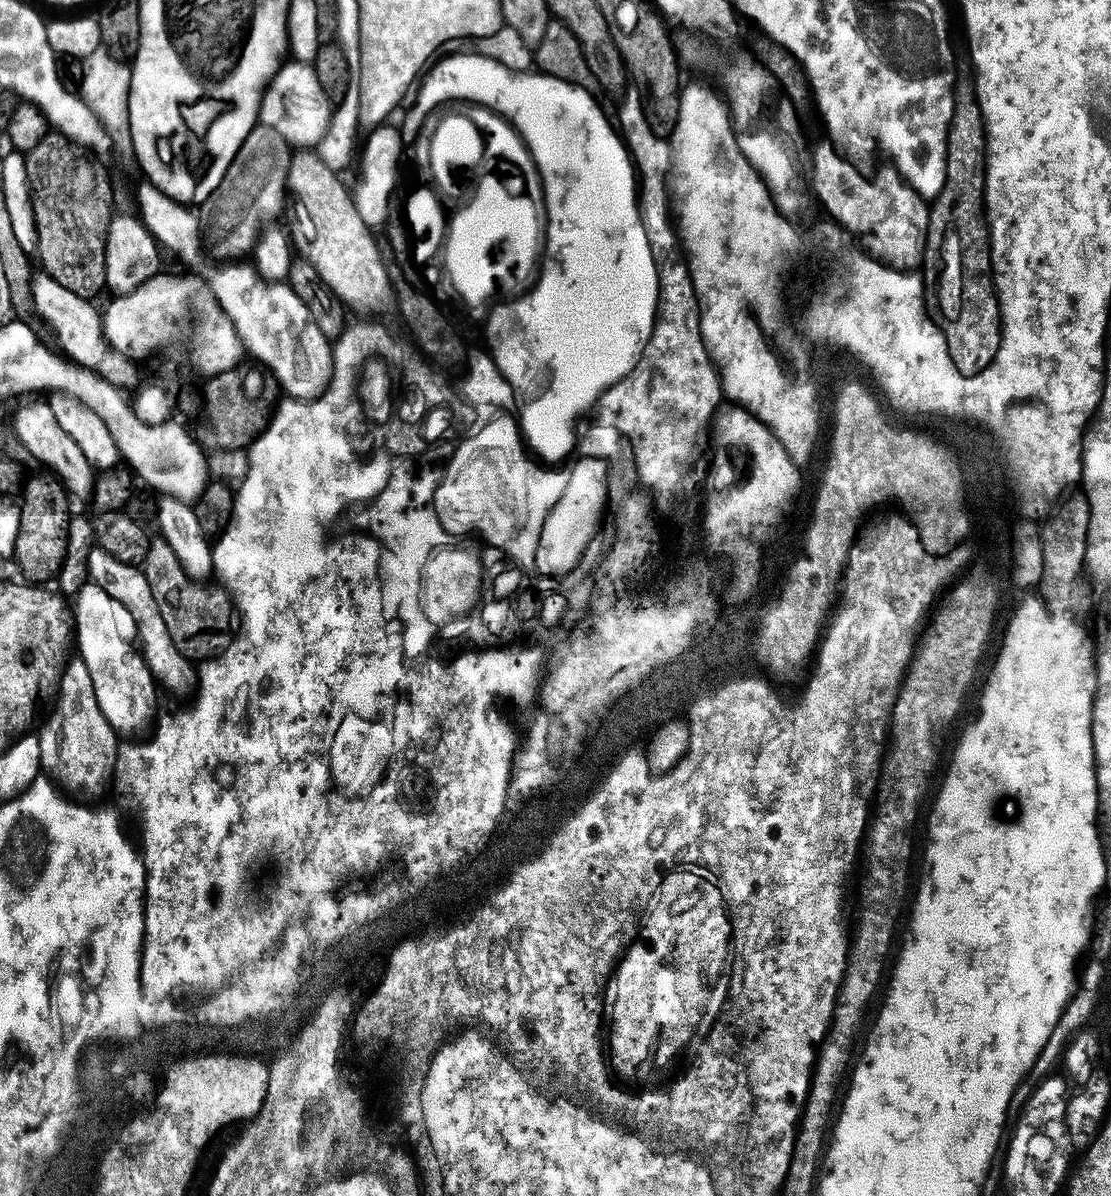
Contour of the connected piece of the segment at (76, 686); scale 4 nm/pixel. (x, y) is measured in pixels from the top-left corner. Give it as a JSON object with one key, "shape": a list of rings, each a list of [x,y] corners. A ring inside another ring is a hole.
{"shape":[[[83,662],[69,663],[62,681],[63,687],[72,691],[72,700],[76,705],[68,712],[68,717],[64,720],[64,733],[60,736],[60,780],[69,793],[77,792],[80,796],[100,796],[112,784],[112,775],[118,772],[118,765],[122,760],[121,737],[116,732],[114,726],[107,720],[106,714],[99,706],[99,700],[95,694],[95,687],[92,685],[91,674],[88,673],[87,666]]]}

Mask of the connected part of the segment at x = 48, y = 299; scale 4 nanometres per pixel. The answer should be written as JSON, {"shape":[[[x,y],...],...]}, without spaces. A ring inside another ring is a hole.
{"shape":[[[47,274],[39,275],[34,281],[36,308],[42,319],[48,324],[53,337],[57,338],[60,349],[73,363],[96,371],[101,378],[120,388],[125,387],[126,380],[132,376],[133,363],[124,355],[117,354],[100,344],[102,330],[96,318],[96,310],[80,295],[64,287],[61,281]]]}

